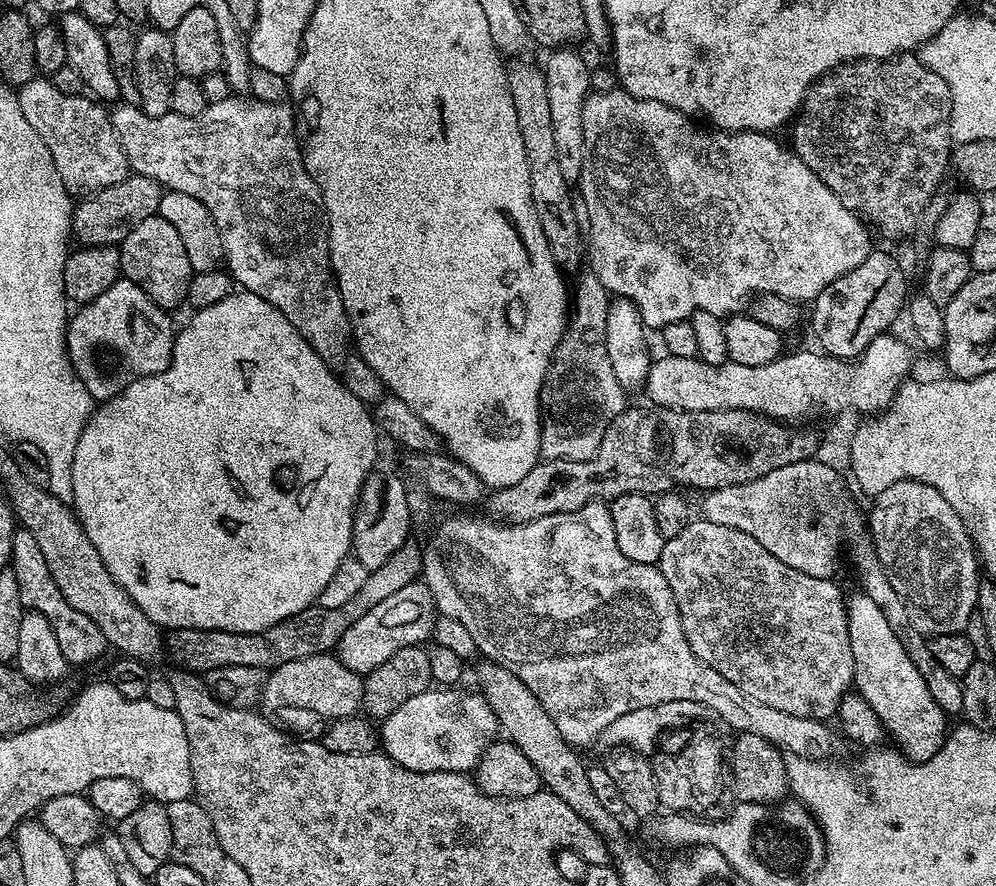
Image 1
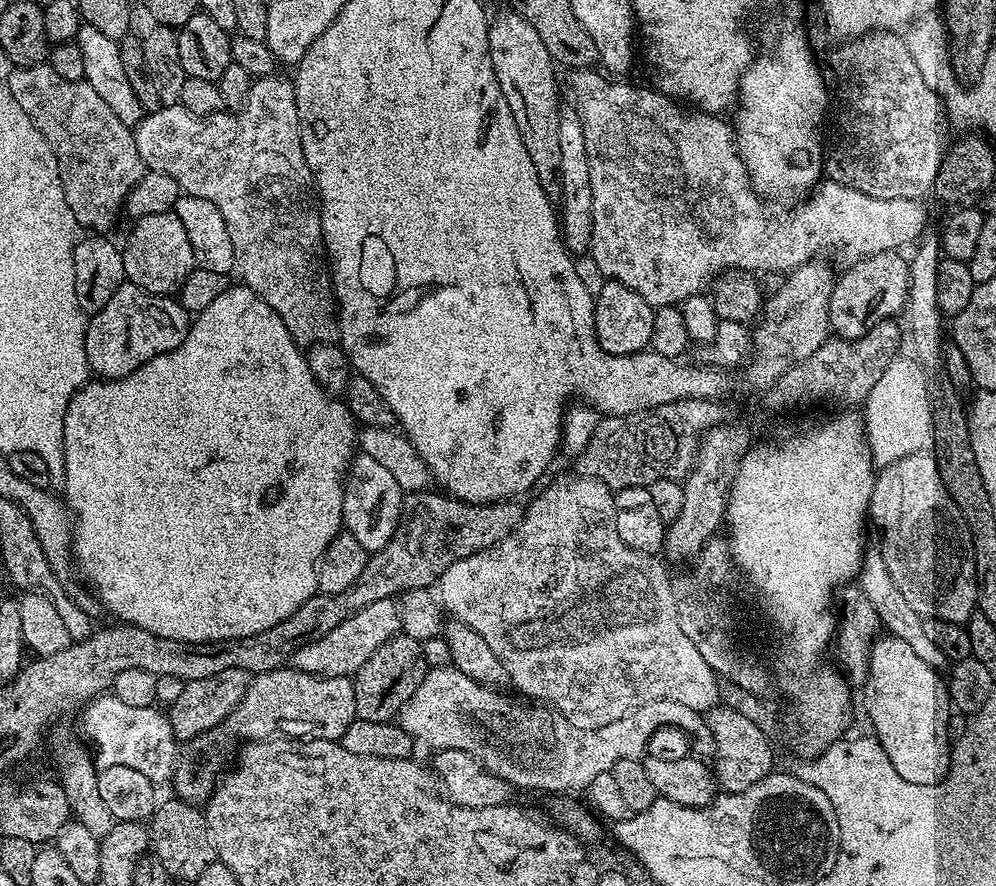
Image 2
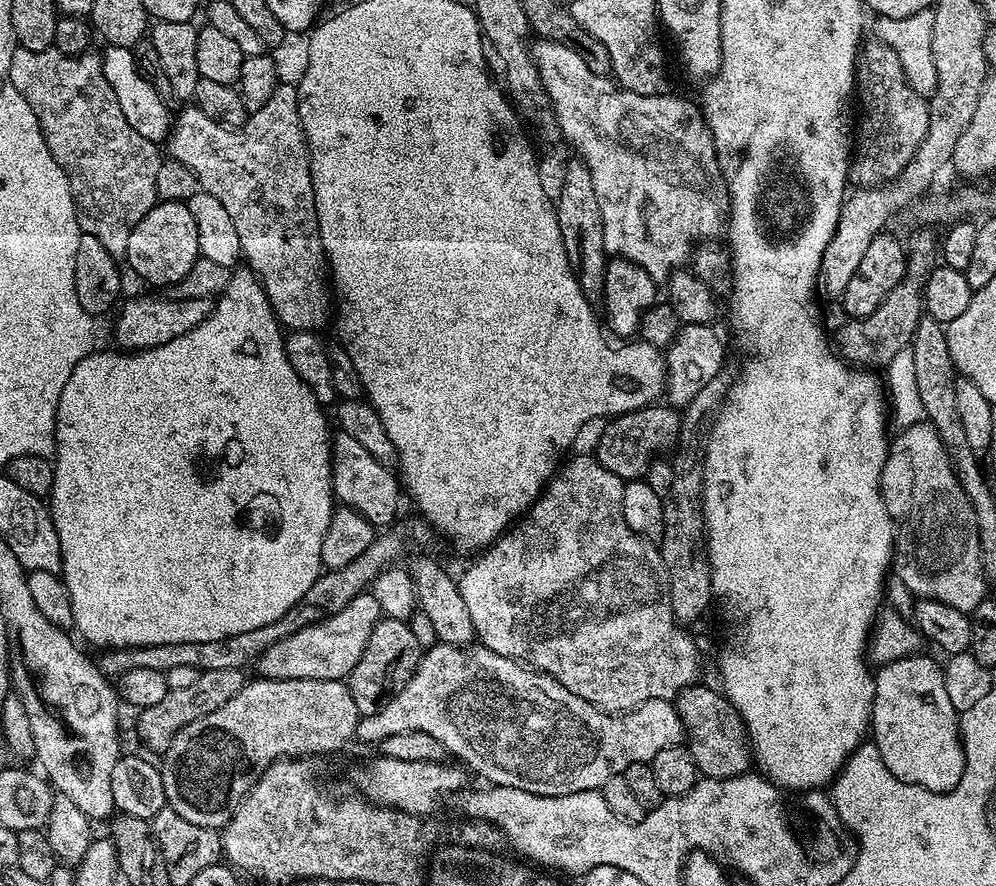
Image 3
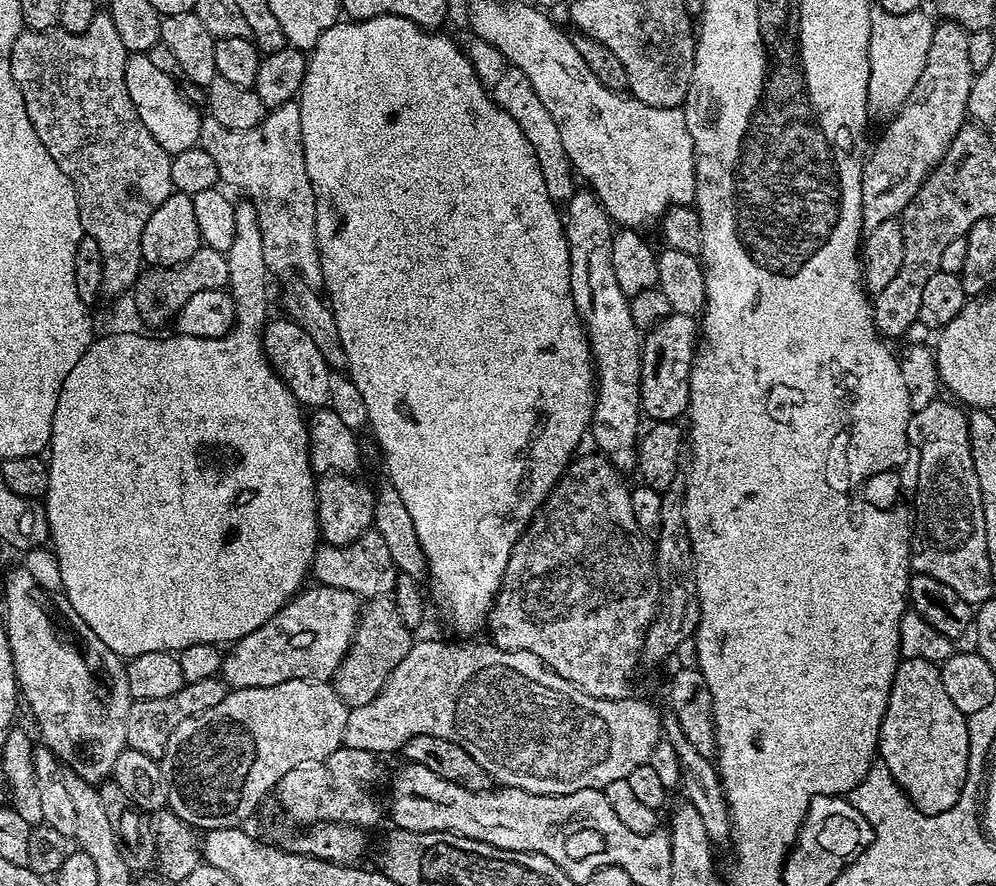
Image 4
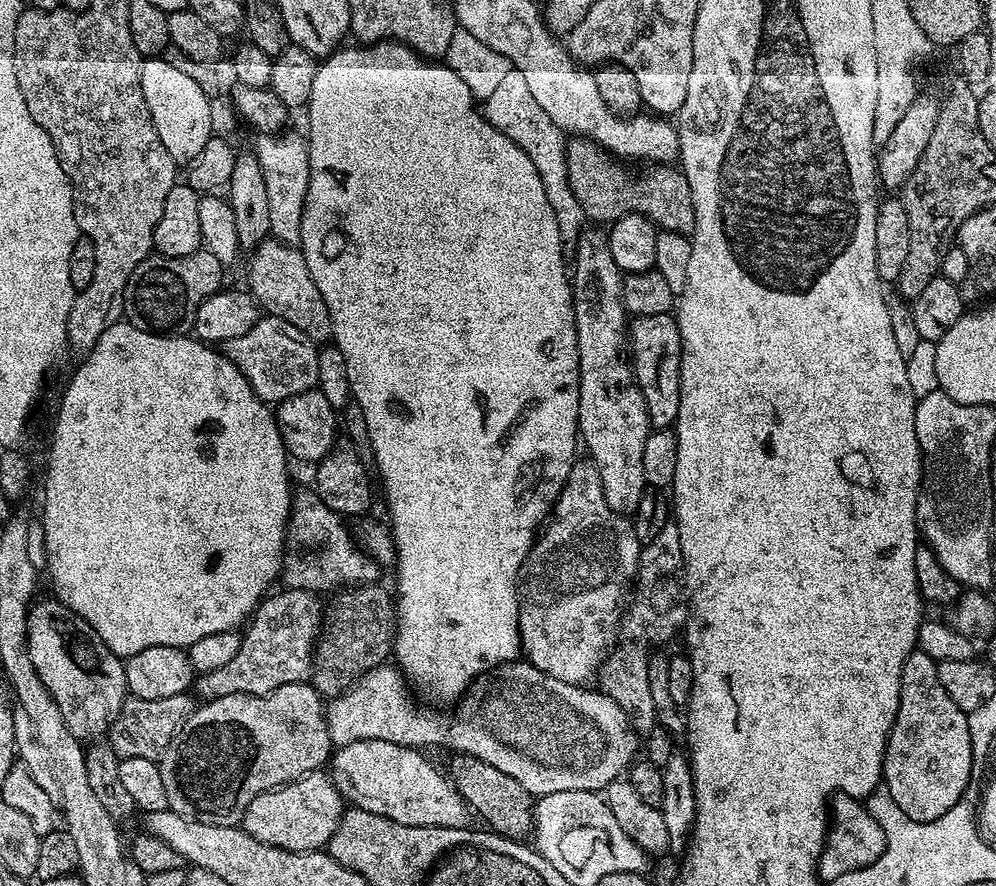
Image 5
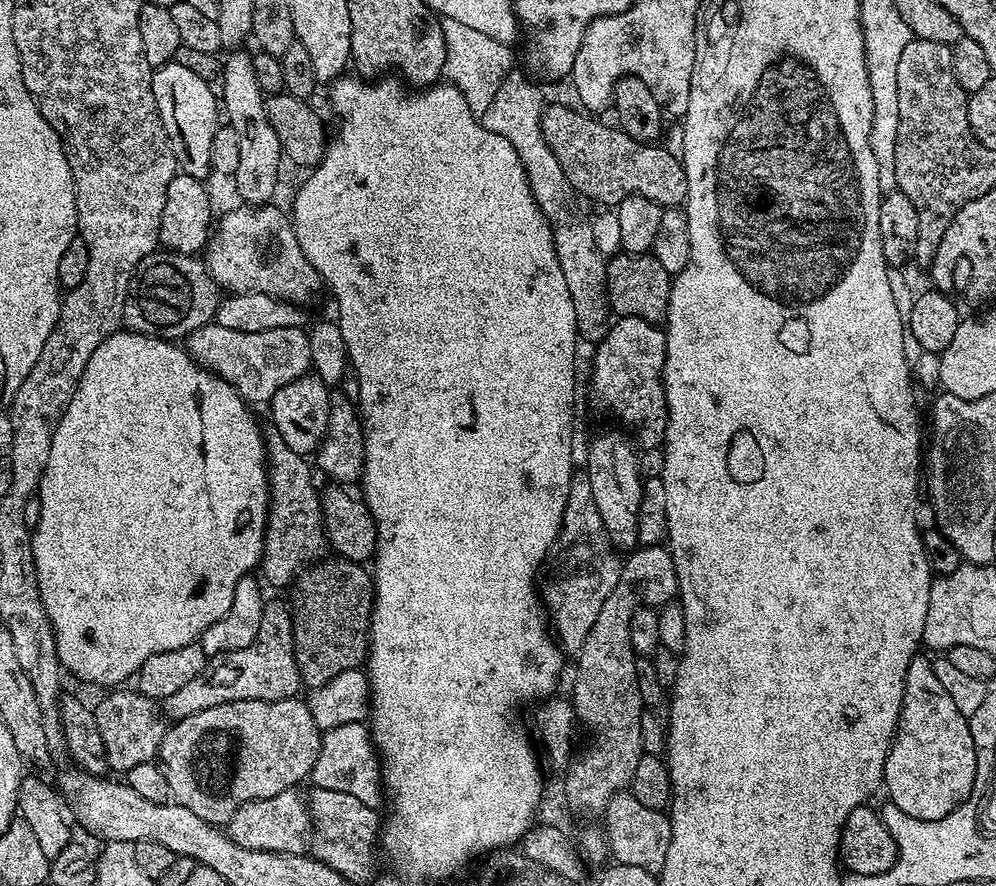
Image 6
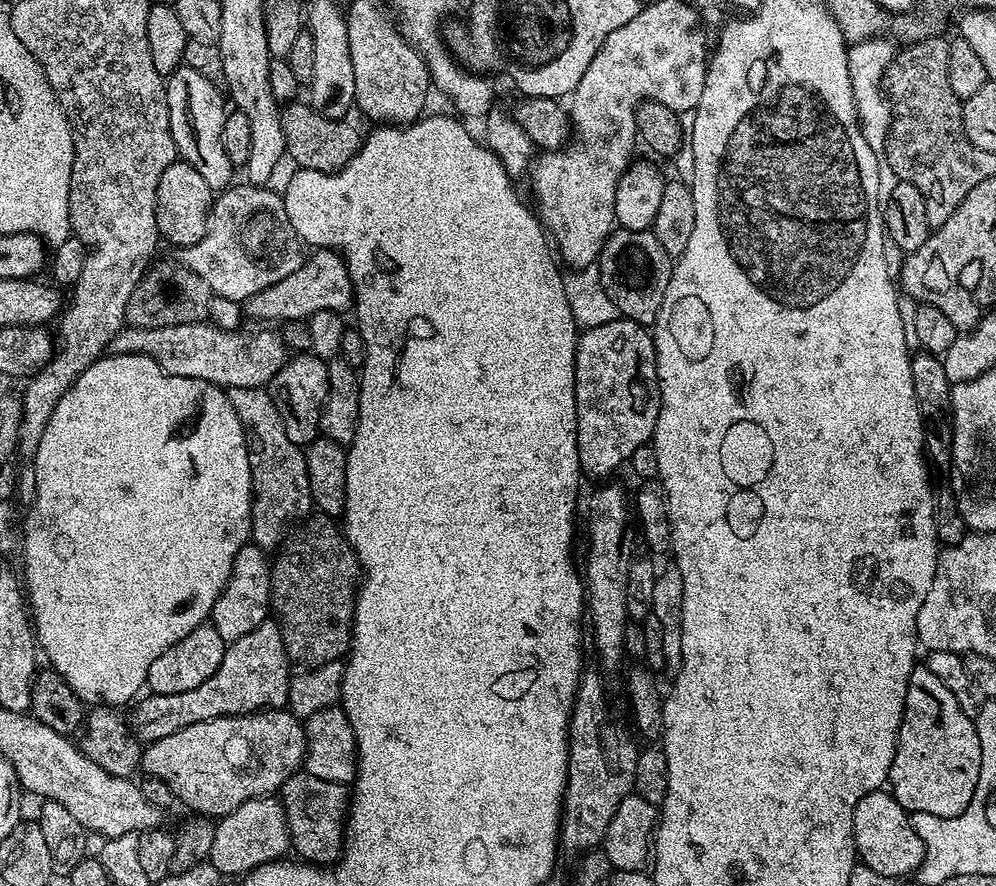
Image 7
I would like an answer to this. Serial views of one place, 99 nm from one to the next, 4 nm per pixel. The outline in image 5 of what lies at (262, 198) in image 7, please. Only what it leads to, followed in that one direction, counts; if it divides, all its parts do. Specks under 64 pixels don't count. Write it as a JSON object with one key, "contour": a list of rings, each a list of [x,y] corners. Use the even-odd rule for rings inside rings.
{"contour":[[[269,238],[251,249],[248,260],[248,284],[257,305],[267,315],[277,316],[290,326],[298,326],[302,334],[317,344],[324,346],[332,340],[332,323],[330,310],[326,310],[326,302],[322,302],[322,294],[318,286],[314,286],[314,278],[310,278],[310,270],[306,266],[306,258],[299,247],[283,244],[275,238]]]}

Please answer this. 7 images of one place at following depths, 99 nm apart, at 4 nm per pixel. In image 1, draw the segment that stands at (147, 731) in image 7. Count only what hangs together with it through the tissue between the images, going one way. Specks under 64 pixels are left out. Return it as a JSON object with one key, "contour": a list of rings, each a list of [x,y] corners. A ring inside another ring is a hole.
{"contour":[[[413,582],[410,586],[402,586],[398,594],[390,594],[386,602],[378,602],[374,610],[362,614],[362,618],[358,618],[358,622],[354,622],[354,626],[350,626],[350,630],[346,630],[346,634],[342,634],[342,638],[336,643],[335,655],[339,656],[346,670],[361,674],[373,672],[378,670],[378,666],[382,666],[382,662],[398,654],[398,650],[423,645],[423,640],[431,641],[437,619],[436,603],[428,585]]]}

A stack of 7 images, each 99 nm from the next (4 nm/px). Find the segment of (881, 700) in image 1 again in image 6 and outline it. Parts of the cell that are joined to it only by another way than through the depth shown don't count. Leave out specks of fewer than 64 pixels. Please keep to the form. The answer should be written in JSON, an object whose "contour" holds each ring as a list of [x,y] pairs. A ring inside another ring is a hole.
{"contour":[[[918,654],[910,662],[910,670],[906,670],[906,686],[902,694],[902,710],[900,721],[896,727],[896,736],[892,739],[892,745],[886,758],[884,767],[883,791],[888,791],[887,799],[902,814],[910,814],[915,820],[941,820],[946,818],[963,804],[970,794],[970,790],[976,781],[976,766],[978,757],[974,738],[970,734],[968,717],[954,706],[950,694],[946,694],[942,682],[938,682],[938,674],[934,674],[932,660]]]}

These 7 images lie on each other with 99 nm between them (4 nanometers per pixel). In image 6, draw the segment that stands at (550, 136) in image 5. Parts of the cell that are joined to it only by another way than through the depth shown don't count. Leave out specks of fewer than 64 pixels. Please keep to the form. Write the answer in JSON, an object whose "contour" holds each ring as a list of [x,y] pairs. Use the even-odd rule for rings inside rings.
{"contour":[[[514,68],[505,76],[490,107],[480,117],[480,121],[488,130],[506,138],[518,152],[518,158],[522,159],[522,166],[526,170],[528,185],[531,186],[535,201],[538,202],[548,224],[552,226],[552,241],[555,244],[555,253],[558,254],[558,264],[562,274],[565,275],[566,286],[569,287],[571,300],[574,302],[577,337],[583,343],[586,341],[597,344],[604,337],[608,324],[606,318],[610,316],[606,297],[608,260],[606,256],[603,256],[596,242],[596,234],[591,224],[572,210],[571,198],[573,199],[574,193],[565,175],[562,174],[562,166],[559,165],[558,158],[554,157],[554,152],[547,145],[545,136],[542,134],[541,118],[545,107],[546,100],[543,100],[541,90],[519,68]]]}

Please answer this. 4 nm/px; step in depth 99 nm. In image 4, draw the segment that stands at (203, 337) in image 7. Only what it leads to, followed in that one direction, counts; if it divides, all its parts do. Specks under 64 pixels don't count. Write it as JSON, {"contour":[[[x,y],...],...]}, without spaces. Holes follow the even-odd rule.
{"contour":[[[287,318],[279,319],[269,319],[262,333],[268,363],[279,374],[280,381],[293,392],[301,406],[312,410],[325,407],[330,394],[330,369],[326,358],[322,358],[314,338],[310,338],[310,334],[302,330],[302,326]]]}

